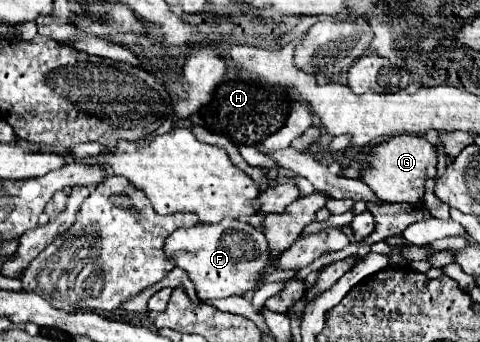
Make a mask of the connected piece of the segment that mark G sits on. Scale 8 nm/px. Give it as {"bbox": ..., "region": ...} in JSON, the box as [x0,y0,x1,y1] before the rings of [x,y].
{"bbox":[361,135,437,205],"region":[[[399,135],[379,145],[371,153],[371,169],[361,171],[361,181],[367,183],[381,201],[417,205],[423,201],[425,181],[437,177],[437,149],[435,145],[417,135]]]}

